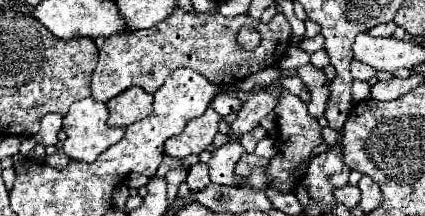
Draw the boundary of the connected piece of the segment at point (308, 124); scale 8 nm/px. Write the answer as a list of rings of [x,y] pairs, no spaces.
[[[283,90],[281,98],[279,98],[279,104],[275,106],[275,116],[277,116],[277,128],[279,128],[279,136],[277,136],[277,142],[279,142],[279,154],[271,160],[267,172],[273,176],[273,182],[271,186],[283,190],[283,192],[293,192],[295,184],[297,184],[297,166],[311,158],[311,152],[315,146],[319,146],[323,140],[321,140],[321,126],[317,124],[317,120],[307,112],[307,106],[305,102],[291,94],[289,90]]]

